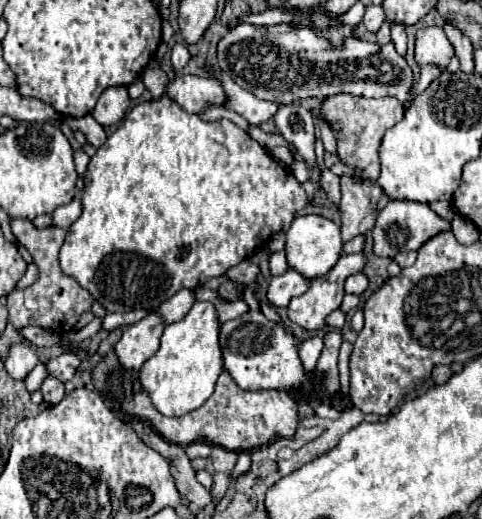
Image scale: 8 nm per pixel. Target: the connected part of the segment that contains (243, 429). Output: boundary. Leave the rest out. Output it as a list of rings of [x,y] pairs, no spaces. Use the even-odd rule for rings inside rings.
[[[221,372],[219,380],[217,380],[217,390],[211,394],[211,398],[201,408],[197,408],[189,414],[183,414],[179,418],[169,418],[169,416],[163,416],[161,412],[157,412],[145,392],[135,394],[135,398],[131,402],[123,404],[123,412],[149,422],[169,442],[187,446],[195,440],[205,440],[209,444],[217,444],[217,446],[223,446],[233,452],[255,450],[263,444],[269,444],[271,440],[293,436],[299,426],[297,404],[287,392],[283,392],[283,390],[249,392],[249,390],[239,388],[227,372]]]

